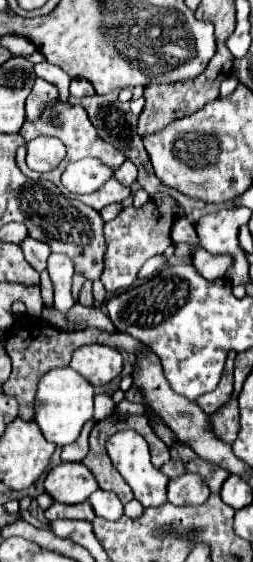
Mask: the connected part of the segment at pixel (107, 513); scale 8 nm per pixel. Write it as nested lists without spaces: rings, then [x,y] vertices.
[[[102,489],[94,491],[94,493],[90,495],[88,503],[92,505],[94,513],[96,513],[98,517],[102,517],[102,519],[118,521],[118,519],[122,517],[122,503],[120,503],[120,499],[118,499],[114,493],[110,493],[110,491],[102,491]]]

